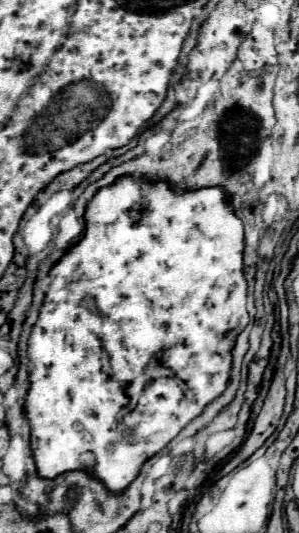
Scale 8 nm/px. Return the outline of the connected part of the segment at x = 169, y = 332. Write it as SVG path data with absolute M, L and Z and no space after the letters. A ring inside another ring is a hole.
M133 175L103 187L87 205L85 221L87 229L83 239L69 249L49 273L51 287L29 337L29 361L33 371L29 373L31 387L25 407L31 425L31 449L41 477L53 479L71 469L85 469L89 463L79 453L95 453L95 477L101 479L111 493L121 493L147 461L143 455L151 459L161 451L227 387L235 337L249 323L245 309L247 281L243 277L245 237L243 223L233 215L233 207L225 201L221 187L185 191L179 195L163 181L149 183ZM225 339L227 355L221 355L219 343ZM155 353L161 353L165 365L173 369L191 391L185 393L173 379L155 379L143 389L137 407L119 421L117 411L127 403L119 383L133 381ZM109 365L115 379L105 371Z

